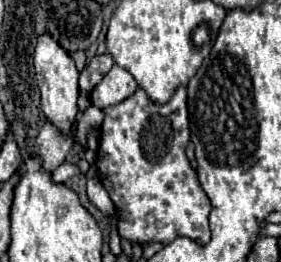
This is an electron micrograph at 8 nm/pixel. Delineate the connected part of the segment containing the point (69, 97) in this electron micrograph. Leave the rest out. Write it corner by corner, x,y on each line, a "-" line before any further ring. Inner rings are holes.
43,32
37,38
33,64
35,64
37,86
41,92
41,108
47,116
47,120
53,122
65,134
65,130
69,130
69,126
75,122
75,118
79,114
79,110
77,110
77,96
79,96
77,78
79,78
79,72
75,68
75,62
71,58
71,54
67,50
63,50
61,44
49,32

